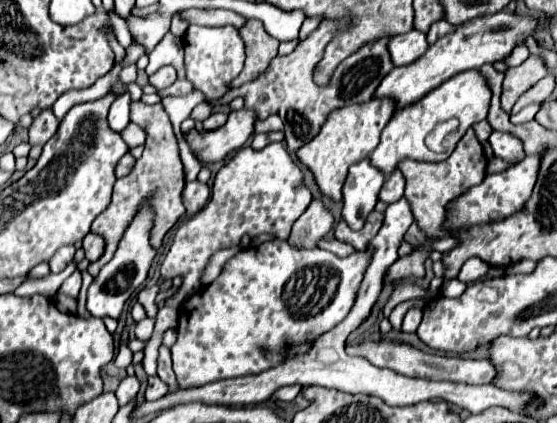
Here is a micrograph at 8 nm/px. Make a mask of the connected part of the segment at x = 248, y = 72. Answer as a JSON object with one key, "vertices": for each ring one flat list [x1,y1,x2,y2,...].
{"vertices":[[248,20,246,28,240,30,240,36,246,46,246,60,244,60,244,70,238,74,236,80,230,82,232,88,238,88,254,80,264,68,268,68,270,60,278,54,278,40,262,32,260,22,256,20]]}

